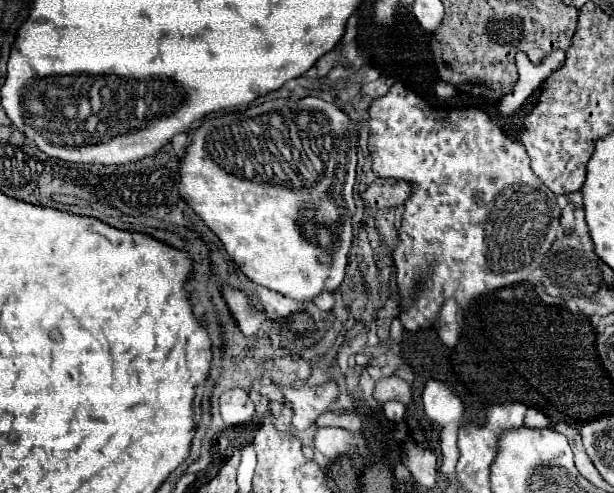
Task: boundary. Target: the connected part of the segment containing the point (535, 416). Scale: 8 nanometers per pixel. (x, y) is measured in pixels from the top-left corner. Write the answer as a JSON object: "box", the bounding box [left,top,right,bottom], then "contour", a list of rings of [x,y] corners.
{"box":[524,407,550,429],"contour":[[[530,407],[530,409],[526,411],[524,425],[526,425],[526,427],[532,427],[532,429],[544,429],[544,427],[550,425],[550,421],[548,421],[548,417],[546,417],[544,413],[540,413],[540,411],[536,411],[536,409]]]}

